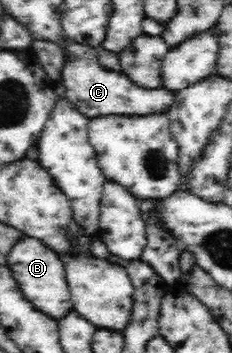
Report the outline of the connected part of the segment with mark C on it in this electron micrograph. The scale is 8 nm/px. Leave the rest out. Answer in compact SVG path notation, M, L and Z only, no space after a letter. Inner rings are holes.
M61 40L64 48L64 57L67 62L63 66L59 77L60 82L66 87L66 100L74 109L81 111L89 119L102 115L149 115L151 112L167 112L174 105L176 92L164 87L144 90L141 86L134 86L130 78L120 72L106 70L98 63L97 49L83 46L73 40Z

